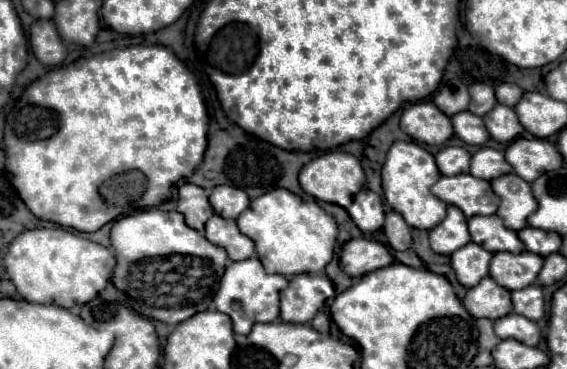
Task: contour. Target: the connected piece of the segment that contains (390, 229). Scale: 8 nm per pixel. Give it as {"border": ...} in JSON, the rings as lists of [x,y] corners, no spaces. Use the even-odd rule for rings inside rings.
{"border":[[[396,211],[386,213],[386,223],[384,223],[384,233],[388,237],[388,243],[396,251],[406,251],[412,247],[412,227],[404,221],[404,217]]]}

